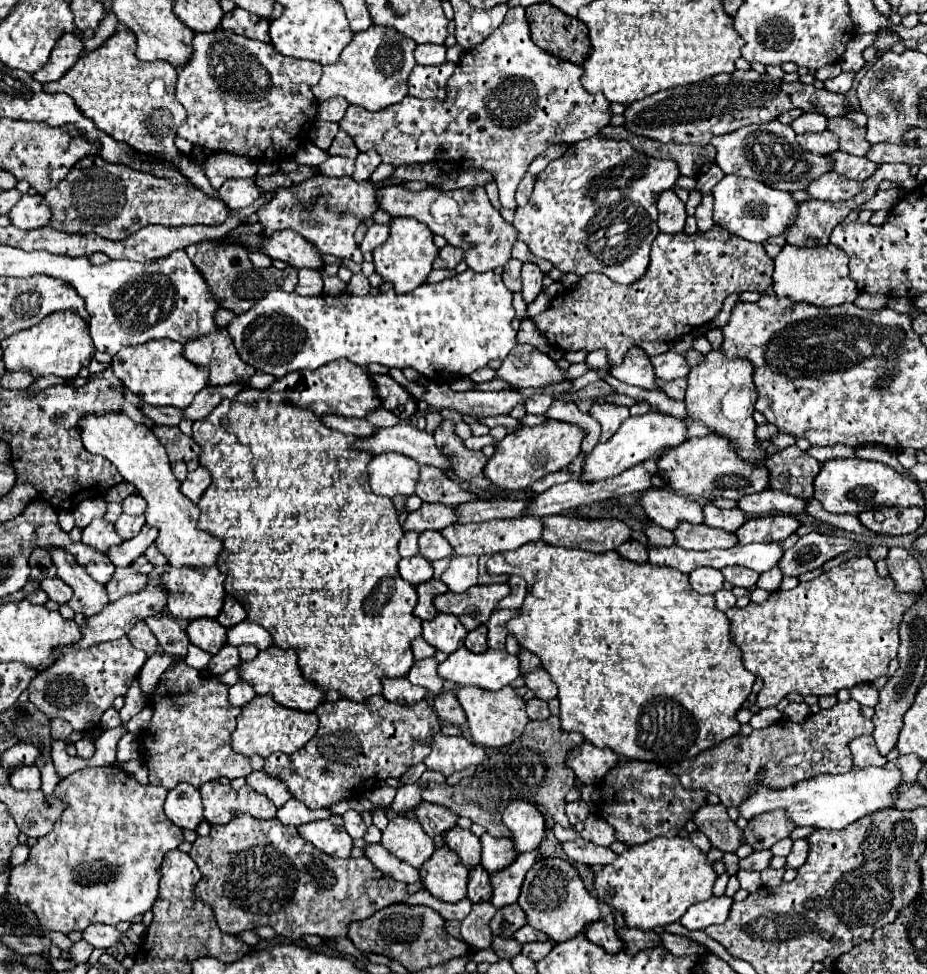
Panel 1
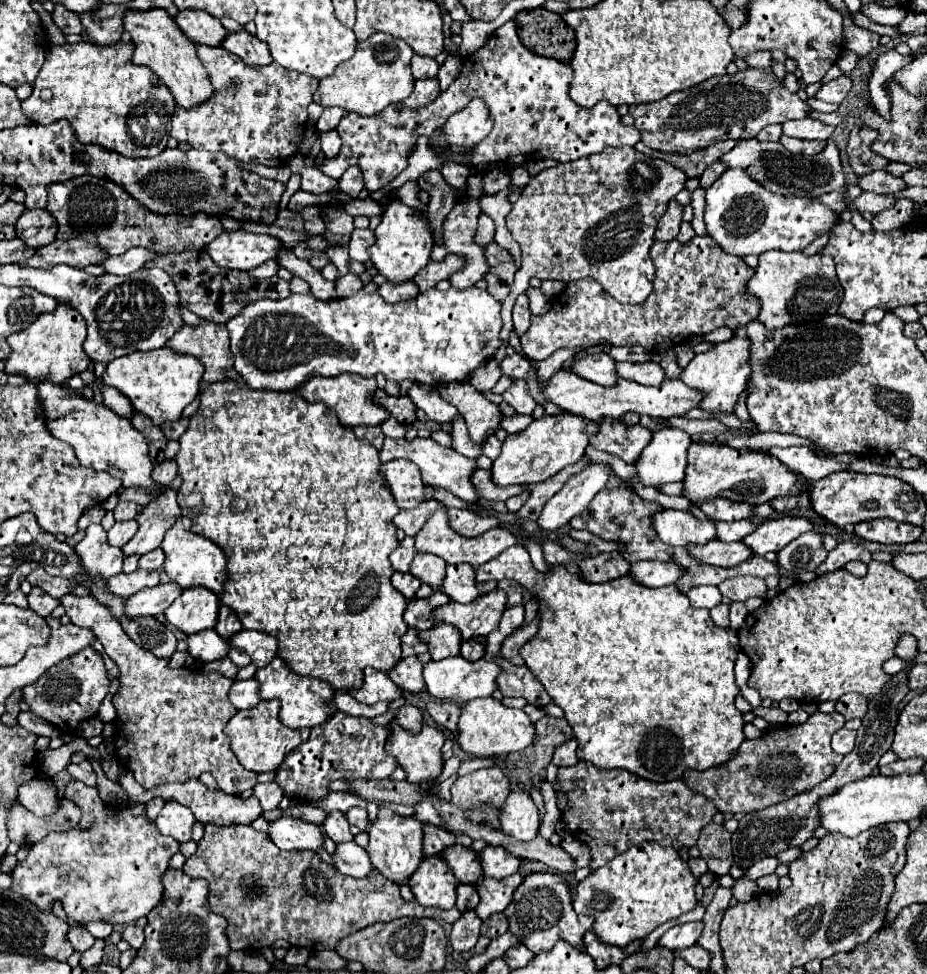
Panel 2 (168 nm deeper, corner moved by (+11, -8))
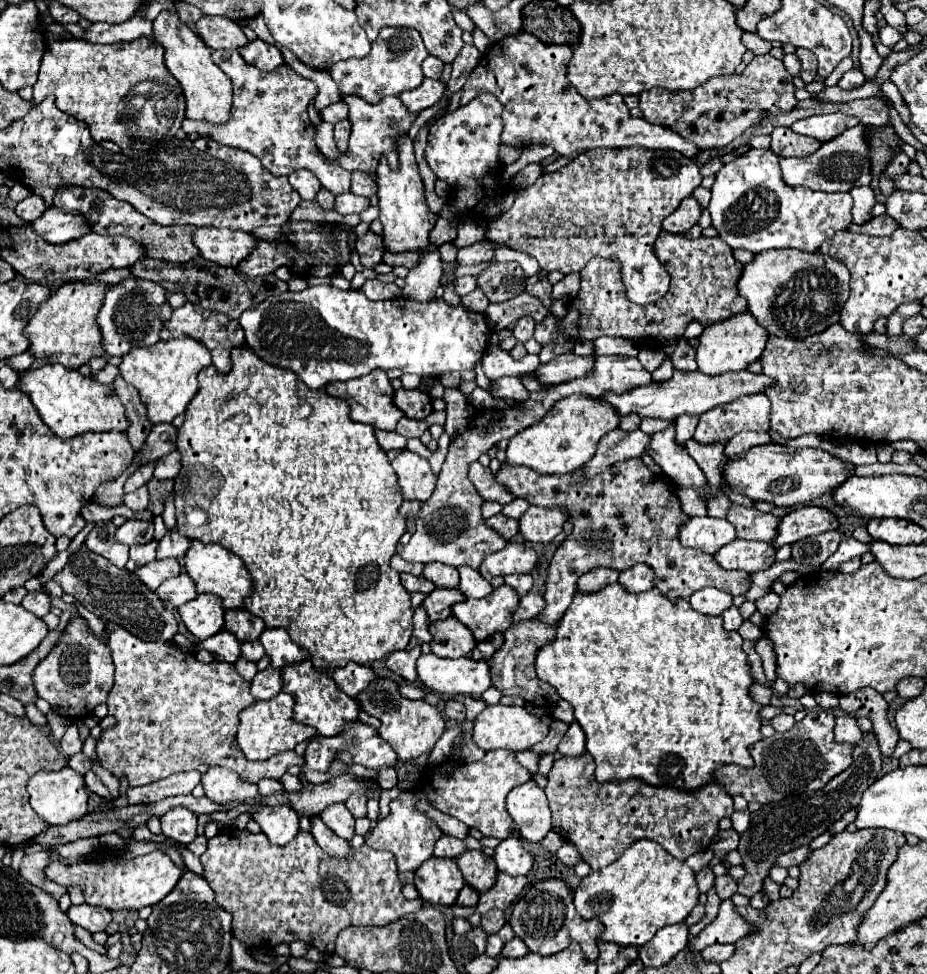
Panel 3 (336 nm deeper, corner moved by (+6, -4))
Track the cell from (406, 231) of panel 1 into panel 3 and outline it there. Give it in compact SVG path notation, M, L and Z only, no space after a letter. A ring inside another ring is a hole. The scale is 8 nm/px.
M403 136L401 140L397 140L397 148L399 148L399 160L401 166L399 170L391 170L387 166L385 160L379 162L377 168L377 196L379 196L379 220L383 224L383 240L385 240L385 248L393 254L399 252L423 252L425 248L431 246L429 240L429 232L435 226L437 216L429 210L427 202L425 202L425 194L423 194L423 182L417 170L417 162L413 156L413 140Z

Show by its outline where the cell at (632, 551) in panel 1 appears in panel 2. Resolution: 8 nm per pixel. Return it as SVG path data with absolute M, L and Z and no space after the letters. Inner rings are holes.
M620 552L586 556L578 562L578 572L586 582L608 582L620 576L626 576L630 564L622 558Z

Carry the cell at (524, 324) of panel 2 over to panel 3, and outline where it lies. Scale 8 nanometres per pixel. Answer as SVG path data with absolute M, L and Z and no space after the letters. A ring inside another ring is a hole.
M519 318L517 326L513 330L513 336L519 342L525 342L525 340L529 340L533 336L533 328L535 328L535 320L533 318Z

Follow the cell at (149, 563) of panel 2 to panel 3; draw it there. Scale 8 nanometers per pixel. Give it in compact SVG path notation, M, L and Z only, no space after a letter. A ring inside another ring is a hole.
M171 530L169 534L165 534L159 540L157 560L163 560L163 558L181 558L187 548L189 548L189 538L181 536L177 530Z

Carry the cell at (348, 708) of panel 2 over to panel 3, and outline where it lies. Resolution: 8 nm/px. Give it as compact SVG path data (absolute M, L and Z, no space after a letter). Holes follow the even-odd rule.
M404 685L400 688L400 693L403 697L406 697L411 700L422 700L426 695L426 690L423 690L415 685Z

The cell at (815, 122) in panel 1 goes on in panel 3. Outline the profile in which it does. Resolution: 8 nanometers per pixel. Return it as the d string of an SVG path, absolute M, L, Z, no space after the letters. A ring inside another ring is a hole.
M823 114L823 116L811 116L805 120L797 120L791 124L791 130L803 136L813 136L819 142L827 142L833 136L839 136L851 126L857 126L859 120L845 116L845 114Z

